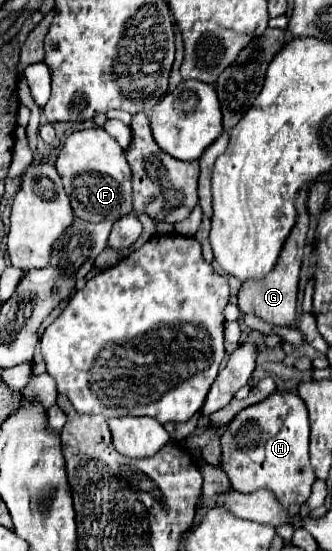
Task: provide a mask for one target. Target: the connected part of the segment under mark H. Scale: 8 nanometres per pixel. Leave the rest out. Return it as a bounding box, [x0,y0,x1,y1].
[220,391,316,507]

